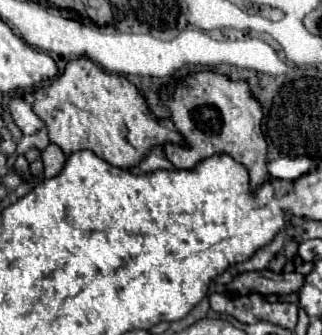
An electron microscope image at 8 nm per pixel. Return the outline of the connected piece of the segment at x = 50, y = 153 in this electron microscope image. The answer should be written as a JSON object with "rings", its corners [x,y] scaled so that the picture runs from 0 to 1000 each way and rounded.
{"rings":[[[155,430],[143,448],[130,448],[130,484],[137,484],[137,531],[168,531],[199,501],[205,460],[174,430]]]}

